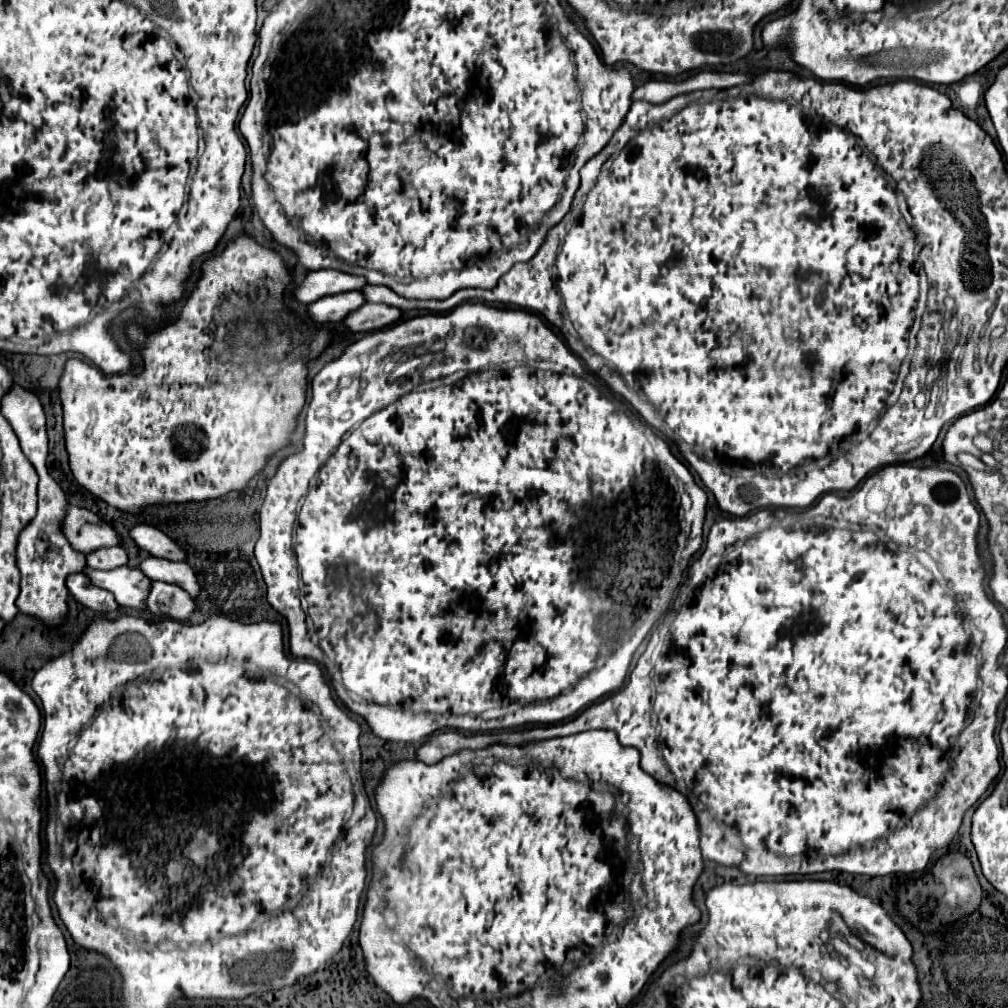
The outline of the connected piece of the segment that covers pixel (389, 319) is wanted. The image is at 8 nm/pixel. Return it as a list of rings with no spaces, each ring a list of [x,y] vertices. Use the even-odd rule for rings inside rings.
[[[363,304],[359,310],[353,310],[347,318],[343,318],[343,326],[351,332],[371,332],[393,324],[399,316],[401,310],[389,308],[387,304]]]

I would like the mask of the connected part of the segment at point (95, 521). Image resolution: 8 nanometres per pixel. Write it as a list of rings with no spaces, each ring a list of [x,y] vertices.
[[[67,504],[67,512],[61,520],[61,532],[71,542],[71,546],[83,554],[103,546],[119,544],[119,538],[109,524],[105,524],[91,510],[73,504]]]

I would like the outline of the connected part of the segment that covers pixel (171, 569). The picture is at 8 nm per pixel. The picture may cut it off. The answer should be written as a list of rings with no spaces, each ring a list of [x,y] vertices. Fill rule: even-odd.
[[[149,556],[143,562],[139,562],[139,570],[151,580],[161,580],[161,582],[183,588],[193,598],[199,594],[199,584],[197,584],[195,572],[185,562],[173,562],[173,560]]]

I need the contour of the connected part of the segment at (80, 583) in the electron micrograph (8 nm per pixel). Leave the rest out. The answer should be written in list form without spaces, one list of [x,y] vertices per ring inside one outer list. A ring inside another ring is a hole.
[[[81,572],[69,574],[67,588],[83,606],[87,606],[95,612],[113,612],[113,610],[117,610],[117,602],[113,598],[113,594],[103,590],[103,588],[93,586],[87,580],[87,576],[83,576]]]

